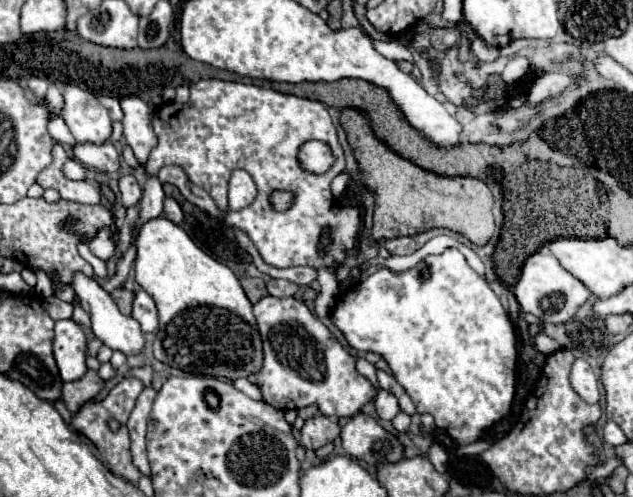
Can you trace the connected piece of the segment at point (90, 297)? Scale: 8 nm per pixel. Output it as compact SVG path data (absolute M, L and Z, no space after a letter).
M74 272L72 288L74 288L76 296L80 298L80 306L90 314L92 332L96 334L96 338L100 338L108 348L122 350L124 354L138 354L144 348L144 336L142 336L142 330L140 330L140 324L132 316L124 316L118 310L112 296L96 282L96 278L86 276L82 272Z

